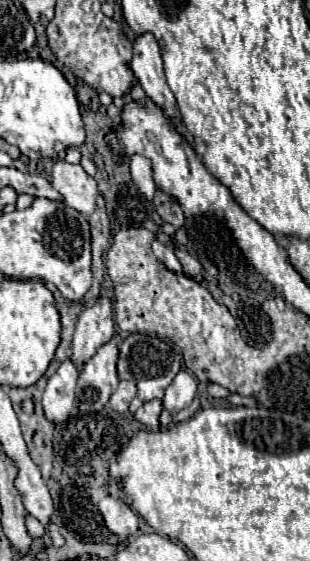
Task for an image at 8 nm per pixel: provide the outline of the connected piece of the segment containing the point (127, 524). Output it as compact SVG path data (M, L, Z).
M111 495L105 497L103 501L99 501L99 511L103 519L107 519L107 529L115 533L119 539L129 539L139 531L137 513L121 499L115 499Z

